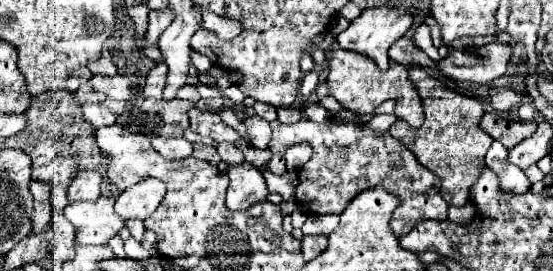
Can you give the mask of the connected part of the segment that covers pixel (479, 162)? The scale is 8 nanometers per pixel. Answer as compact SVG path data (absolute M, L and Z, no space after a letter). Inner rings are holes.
M433 78L419 84L419 96L425 108L423 126L414 128L406 121L398 119L389 128L389 132L397 140L401 140L427 170L441 178L441 196L443 200L447 200L447 204L465 206L465 202L469 200L469 188L481 176L485 168L485 154L491 146L491 136L487 136L479 126L485 108L479 100L467 98Z

